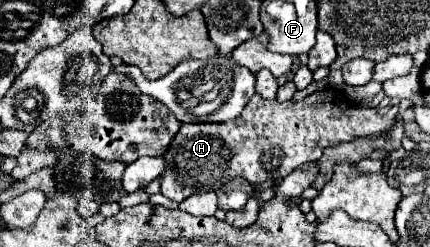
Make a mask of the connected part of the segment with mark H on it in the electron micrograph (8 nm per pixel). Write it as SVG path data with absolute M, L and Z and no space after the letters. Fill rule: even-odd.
M255 93L239 117L227 123L183 123L179 133L173 137L169 149L165 151L165 171L161 179L161 193L173 201L183 201L195 193L209 193L217 191L221 185L235 177L247 179L251 185L269 181L269 179L283 179L293 169L307 161L321 159L323 149L331 145L339 145L345 141L353 141L355 137L377 137L383 135L395 121L397 107L391 107L387 115L379 115L377 109L359 109L347 105L339 95L333 95L333 101L325 99L323 93L313 93L303 101L277 101L277 99L263 99Z

